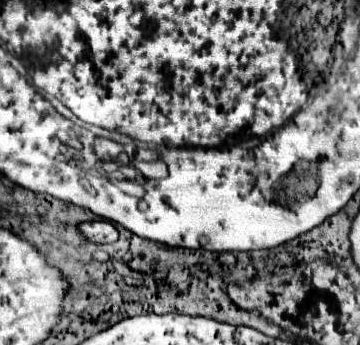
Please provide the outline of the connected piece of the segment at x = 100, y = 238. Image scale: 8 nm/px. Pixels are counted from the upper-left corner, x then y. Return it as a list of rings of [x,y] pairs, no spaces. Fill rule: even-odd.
[[[93,220],[93,222],[83,222],[79,224],[79,234],[83,234],[83,238],[87,242],[95,242],[95,244],[111,244],[119,238],[115,226],[107,220]]]

